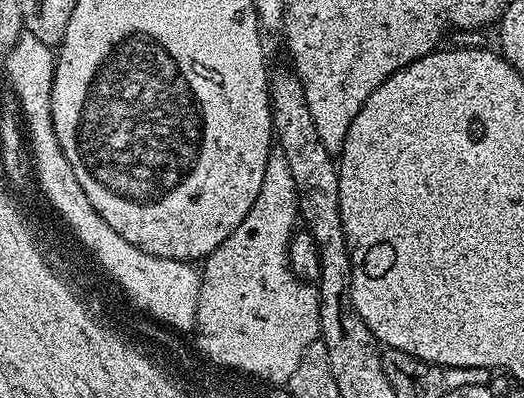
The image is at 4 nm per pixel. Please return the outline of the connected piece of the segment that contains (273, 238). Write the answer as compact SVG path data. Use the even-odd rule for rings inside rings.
M274 149L267 157L263 186L259 189L259 197L255 197L255 205L251 205L247 217L239 221L235 233L209 254L200 268L203 289L200 298L201 339L214 358L229 361L232 367L259 369L261 375L284 377L307 345L318 342L321 322L317 288L290 270L289 244L298 227L295 181L291 181L287 157L280 149Z

